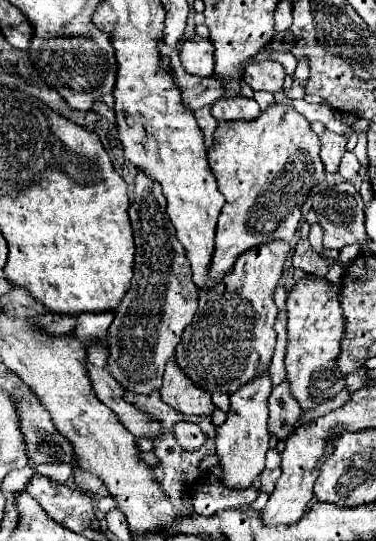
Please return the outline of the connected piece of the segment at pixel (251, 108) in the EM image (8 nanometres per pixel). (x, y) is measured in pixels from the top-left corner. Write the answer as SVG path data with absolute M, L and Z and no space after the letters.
M219 97L211 105L211 113L217 121L229 121L229 119L255 119L259 113L259 105L251 97Z

